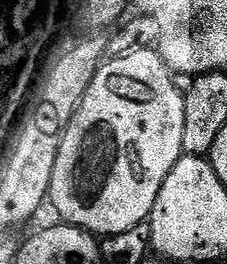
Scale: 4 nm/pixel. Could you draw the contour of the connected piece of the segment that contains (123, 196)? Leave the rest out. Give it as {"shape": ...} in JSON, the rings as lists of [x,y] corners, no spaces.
{"shape":[[[152,49],[129,51],[126,55],[117,55],[109,58],[107,61],[101,62],[99,69],[96,70],[94,81],[90,81],[90,85],[86,89],[82,101],[76,106],[75,113],[72,114],[72,120],[68,122],[68,126],[65,127],[64,133],[60,137],[58,157],[54,161],[54,169],[52,170],[52,180],[50,181],[50,189],[48,190],[50,207],[52,203],[53,209],[64,218],[61,220],[67,226],[80,227],[83,231],[87,231],[97,237],[103,237],[113,235],[114,233],[126,233],[126,229],[134,229],[141,226],[151,216],[154,209],[154,201],[158,197],[158,193],[162,189],[162,185],[166,181],[170,169],[174,169],[174,165],[180,159],[180,156],[184,154],[184,146],[182,145],[184,92],[176,88],[172,77],[173,72],[168,70],[164,60]]]}

